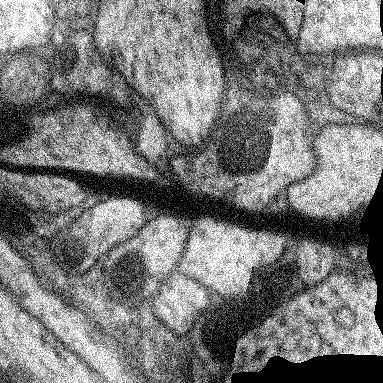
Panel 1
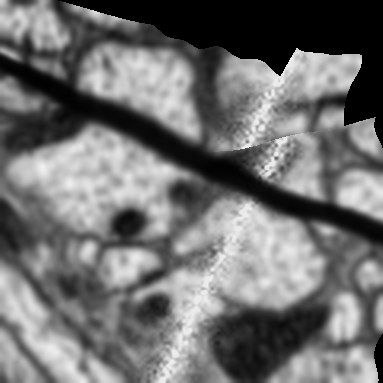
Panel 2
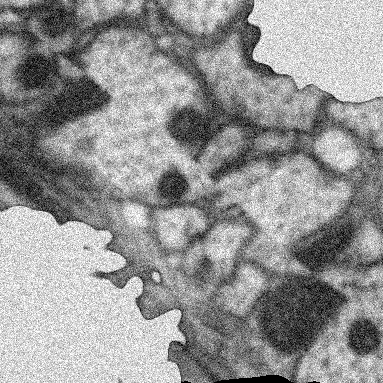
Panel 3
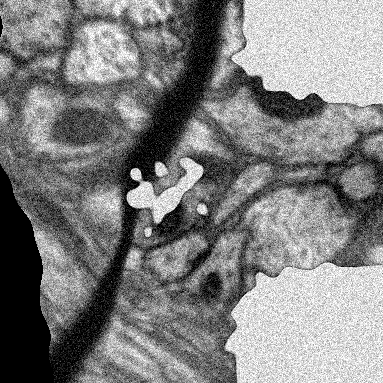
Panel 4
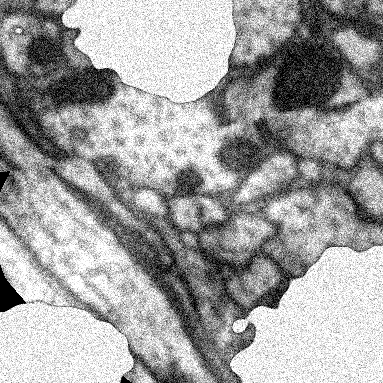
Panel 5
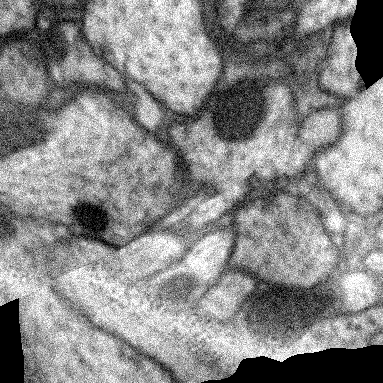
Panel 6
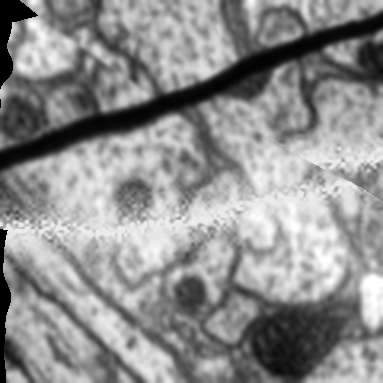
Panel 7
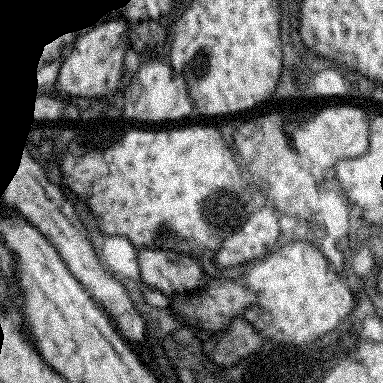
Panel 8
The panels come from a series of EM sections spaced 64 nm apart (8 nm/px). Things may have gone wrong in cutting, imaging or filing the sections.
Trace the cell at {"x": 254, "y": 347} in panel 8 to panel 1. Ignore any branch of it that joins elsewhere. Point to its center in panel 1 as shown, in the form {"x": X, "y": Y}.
{"x": 178, "y": 306}

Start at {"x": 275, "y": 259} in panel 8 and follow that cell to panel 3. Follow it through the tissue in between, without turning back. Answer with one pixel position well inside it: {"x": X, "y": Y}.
{"x": 274, "y": 201}

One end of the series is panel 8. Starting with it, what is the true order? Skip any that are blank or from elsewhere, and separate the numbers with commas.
8, 5, 3, 4, 2, 7, 6, 1

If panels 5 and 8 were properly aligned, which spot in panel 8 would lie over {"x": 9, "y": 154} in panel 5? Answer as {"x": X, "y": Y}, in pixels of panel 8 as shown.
{"x": 24, "y": 205}

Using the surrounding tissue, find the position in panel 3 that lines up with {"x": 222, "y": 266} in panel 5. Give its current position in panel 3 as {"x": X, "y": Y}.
{"x": 210, "y": 281}

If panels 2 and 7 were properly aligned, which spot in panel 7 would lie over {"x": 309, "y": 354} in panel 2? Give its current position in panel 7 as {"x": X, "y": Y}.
{"x": 350, "y": 342}

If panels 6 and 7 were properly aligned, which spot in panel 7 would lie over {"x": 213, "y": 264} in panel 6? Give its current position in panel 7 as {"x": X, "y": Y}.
{"x": 215, "y": 281}

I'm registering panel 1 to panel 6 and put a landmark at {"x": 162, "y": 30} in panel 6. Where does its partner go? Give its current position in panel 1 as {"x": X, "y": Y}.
{"x": 170, "y": 20}

